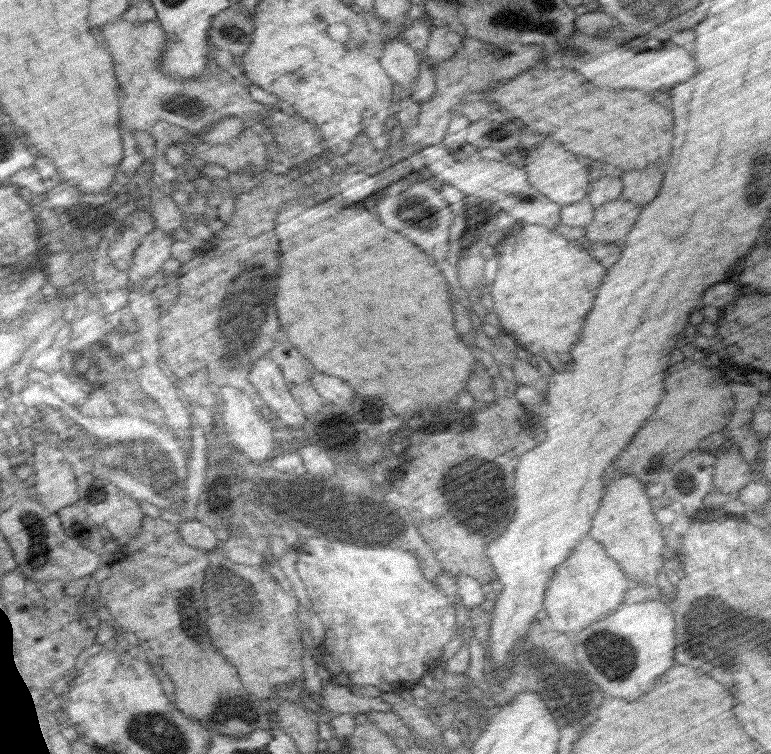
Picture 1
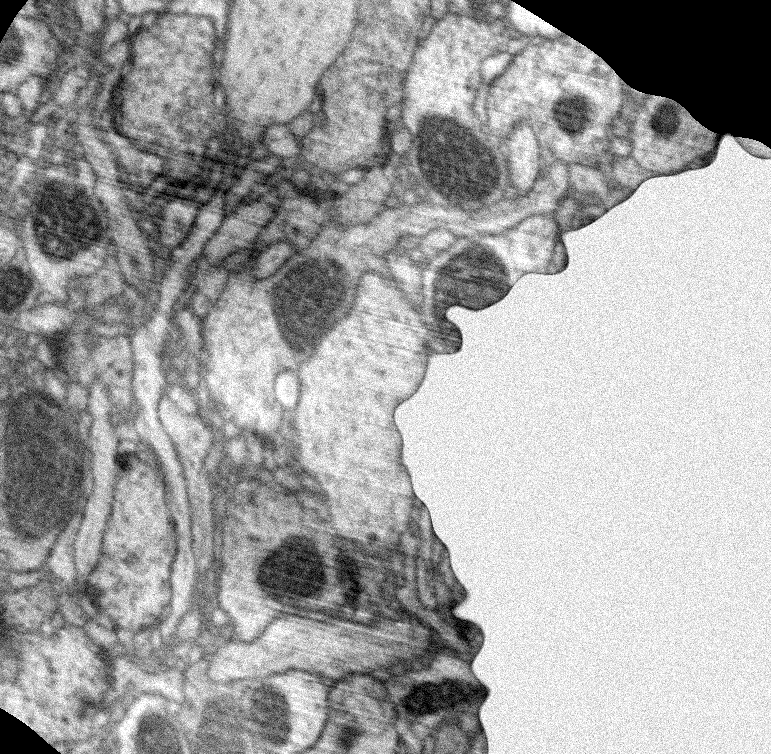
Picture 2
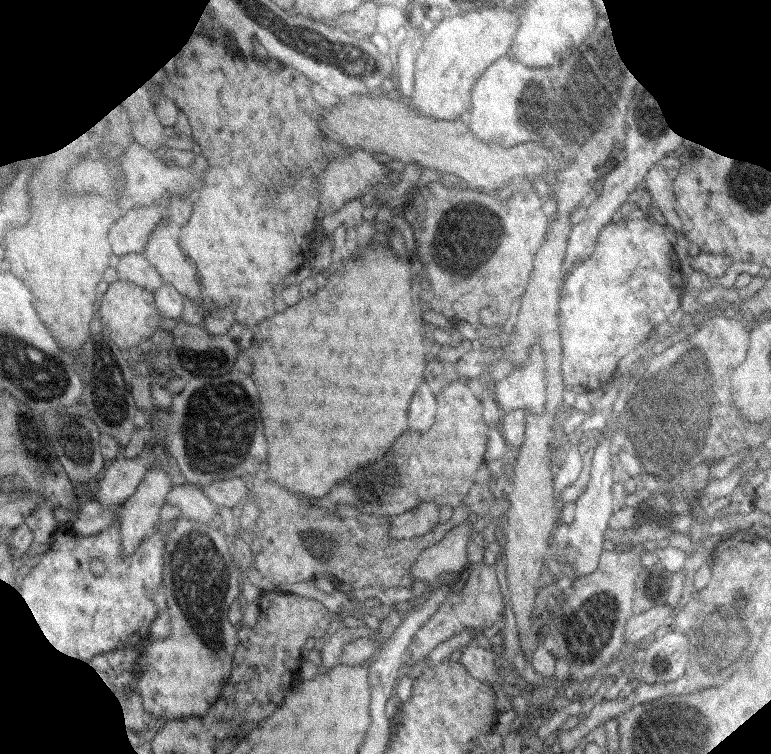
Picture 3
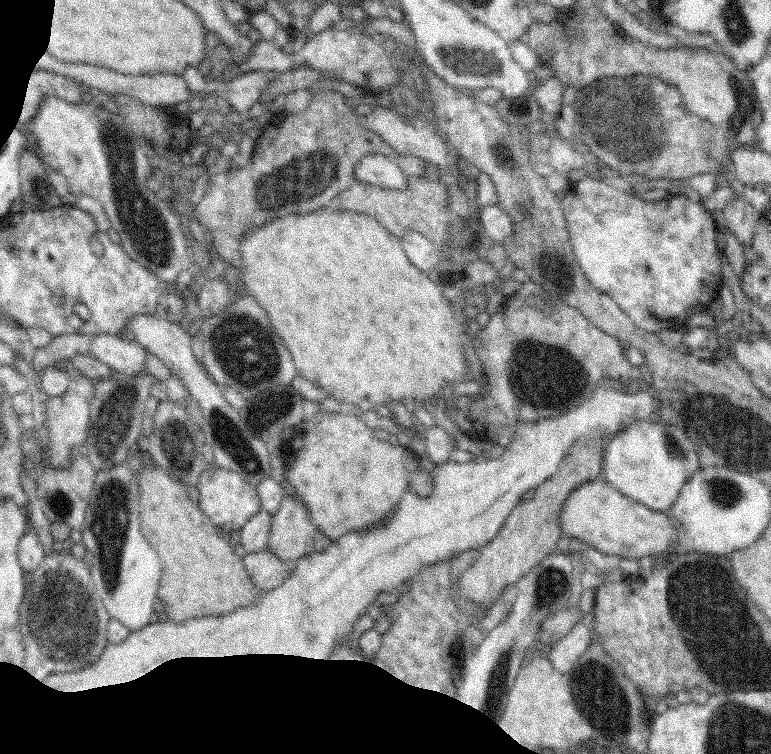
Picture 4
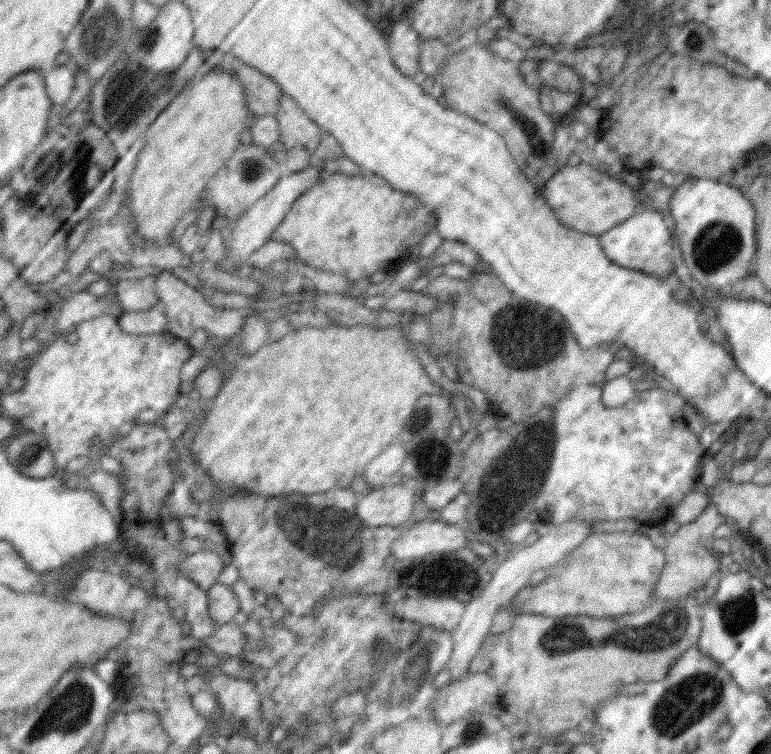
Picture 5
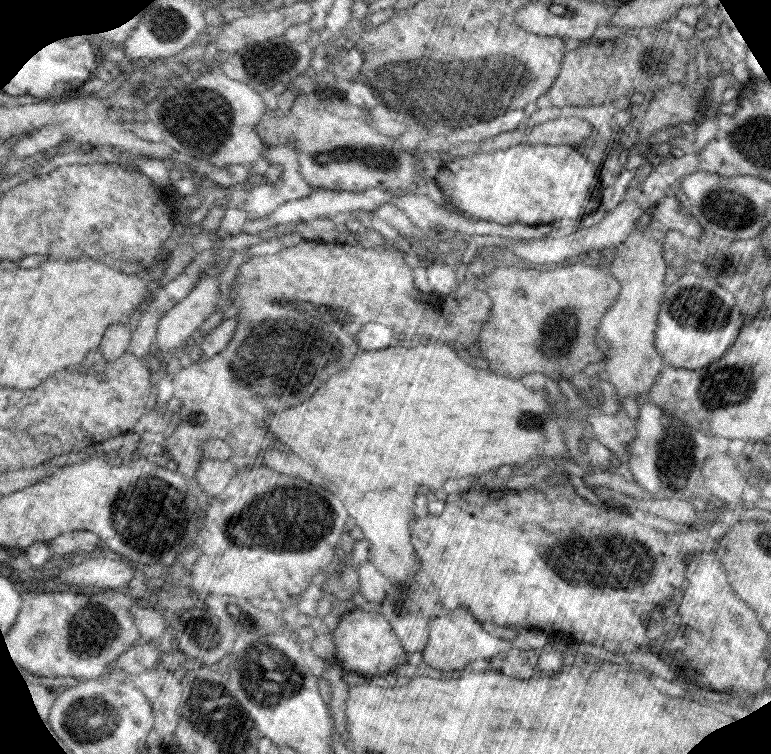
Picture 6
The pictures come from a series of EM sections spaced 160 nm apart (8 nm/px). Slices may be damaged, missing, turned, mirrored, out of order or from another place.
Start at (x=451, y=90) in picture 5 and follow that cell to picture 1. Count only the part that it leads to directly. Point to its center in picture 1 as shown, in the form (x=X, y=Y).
(x=699, y=403)

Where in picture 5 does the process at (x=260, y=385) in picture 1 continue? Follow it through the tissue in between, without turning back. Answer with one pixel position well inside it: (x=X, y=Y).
(x=390, y=506)

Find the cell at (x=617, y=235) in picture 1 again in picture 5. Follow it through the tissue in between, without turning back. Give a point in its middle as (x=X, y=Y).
(x=297, y=127)

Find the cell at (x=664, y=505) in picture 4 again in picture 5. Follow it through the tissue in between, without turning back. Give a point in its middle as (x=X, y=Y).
(x=643, y=242)

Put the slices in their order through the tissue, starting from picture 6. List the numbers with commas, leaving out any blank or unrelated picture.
6, 2, 3, 4, 1, 5

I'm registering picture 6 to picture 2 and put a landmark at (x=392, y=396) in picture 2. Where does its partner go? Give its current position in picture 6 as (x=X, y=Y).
(x=376, y=439)

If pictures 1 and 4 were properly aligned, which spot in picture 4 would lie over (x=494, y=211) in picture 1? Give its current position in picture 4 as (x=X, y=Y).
(x=258, y=430)

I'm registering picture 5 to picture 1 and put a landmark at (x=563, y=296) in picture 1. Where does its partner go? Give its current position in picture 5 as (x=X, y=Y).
(x=365, y=207)

